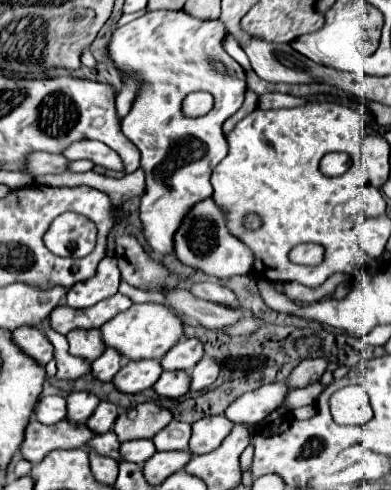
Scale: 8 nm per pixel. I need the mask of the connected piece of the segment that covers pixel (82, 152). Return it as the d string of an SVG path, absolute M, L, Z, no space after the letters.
M79 140L79 142L71 144L63 152L63 156L67 156L69 160L91 160L91 162L101 164L105 168L125 172L119 154L115 150L111 150L109 146L105 146L103 142L97 142L97 140Z

